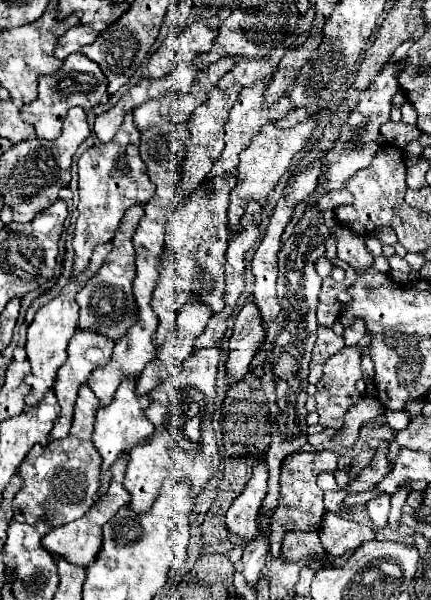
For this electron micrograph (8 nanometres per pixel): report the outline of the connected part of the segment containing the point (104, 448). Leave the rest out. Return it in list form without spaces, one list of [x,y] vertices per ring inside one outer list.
[[[125,378],[115,392],[115,400],[107,406],[101,408],[95,420],[95,430],[93,430],[93,442],[95,448],[99,450],[103,464],[101,464],[101,486],[99,486],[99,496],[107,492],[107,486],[111,482],[111,466],[121,454],[129,454],[131,448],[143,444],[147,438],[153,436],[153,424],[145,418],[145,410],[149,406],[149,396],[135,396],[135,380]]]

